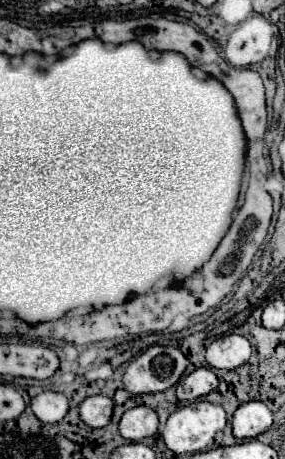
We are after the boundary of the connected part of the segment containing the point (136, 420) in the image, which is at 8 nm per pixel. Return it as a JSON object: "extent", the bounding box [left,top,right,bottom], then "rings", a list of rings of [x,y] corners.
{"extent":[119,407,159,441],"rings":[[[133,407],[123,413],[119,421],[119,433],[129,441],[141,441],[157,433],[159,419],[151,407]]]}

